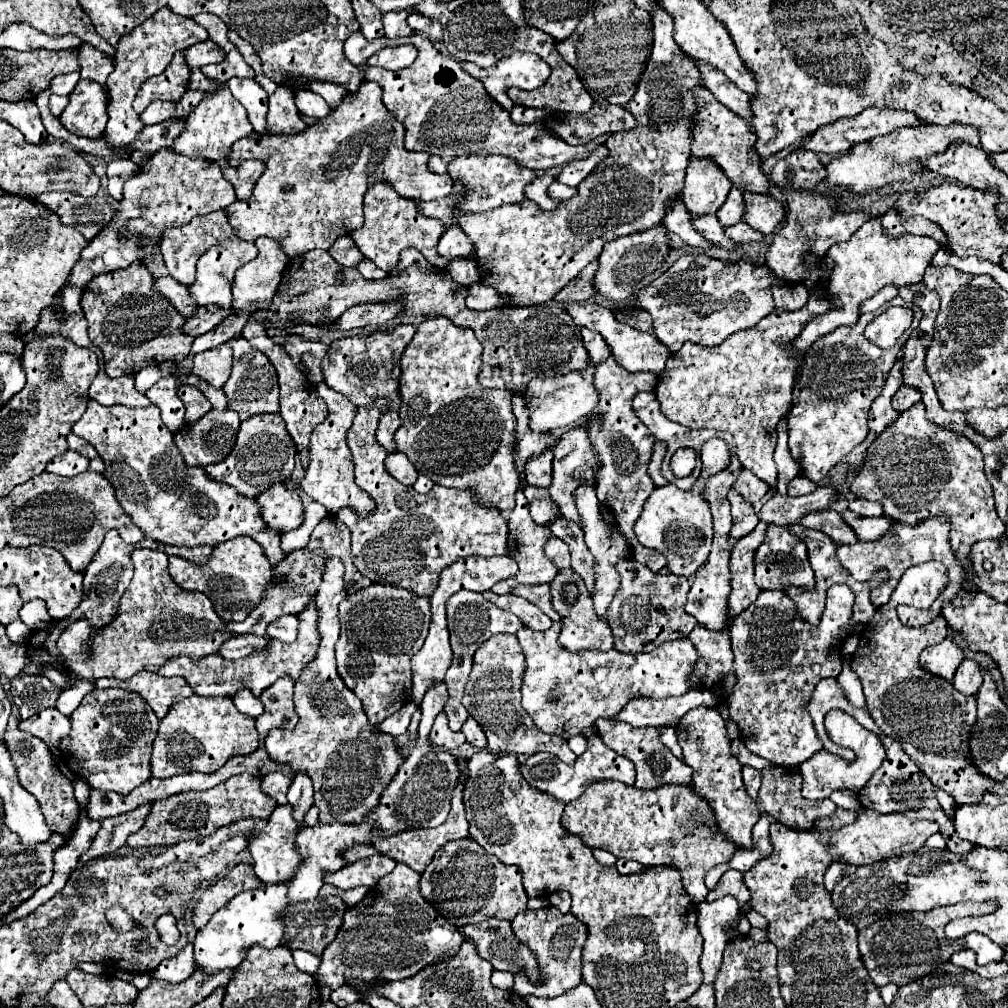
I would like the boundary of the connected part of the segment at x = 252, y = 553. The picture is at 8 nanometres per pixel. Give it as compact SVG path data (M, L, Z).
M238 536L228 542L222 542L220 546L214 546L212 558L204 562L204 566L196 566L194 562L188 562L180 556L168 556L168 572L172 580L184 588L184 590L198 590L204 592L216 610L216 614L226 620L244 620L248 612L260 602L262 592L266 590L266 584L272 576L272 566L268 558L264 558L264 552L260 550L258 542L254 542L248 536Z

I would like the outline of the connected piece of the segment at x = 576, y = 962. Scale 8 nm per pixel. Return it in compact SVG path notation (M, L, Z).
M550 904L538 910L526 910L512 920L512 930L522 944L532 948L532 954L536 956L536 962L540 966L540 978L542 978L542 982L534 984L528 980L524 970L520 974L514 974L516 994L556 998L582 982L582 946L586 942L588 928L572 912L560 914L560 910L556 910L556 906L550 906Z

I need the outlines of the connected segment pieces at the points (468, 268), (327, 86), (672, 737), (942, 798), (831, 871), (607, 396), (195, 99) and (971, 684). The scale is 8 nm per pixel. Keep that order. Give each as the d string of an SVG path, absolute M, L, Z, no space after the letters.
M456 258L450 260L448 268L446 268L454 282L458 282L460 286L470 286L474 282L478 282L478 270L476 270L476 260L464 260L464 258Z
M312 82L312 84L306 84L306 86L298 86L298 88L312 88L312 92L320 94L332 110L338 108L348 94L342 86L336 86L336 84L330 84L330 82L316 82L316 84Z
M660 726L658 732L660 732L660 742L662 742L664 746L668 746L670 752L672 752L676 758L682 758L682 750L680 750L680 746L678 746L676 730L674 730L674 728L668 728L668 726Z
M934 786L934 790L936 790L936 798L938 798L940 806L944 808L944 812L946 812L946 814L954 814L954 810L956 810L956 802L950 798L950 794L944 794L942 790L938 790L938 786Z
M832 862L832 866L828 866L828 872L824 874L824 886L828 892L832 892L832 888L836 886L836 882L848 874L854 872L854 866L846 866L842 862Z
M610 356L604 364L596 368L592 382L598 392L598 404L594 412L588 416L588 434L600 462L600 468L596 472L596 496L600 498L602 506L614 510L616 524L622 530L622 534L628 538L634 552L634 560L648 566L652 572L660 572L666 566L666 558L656 550L642 546L632 532L632 526L642 512L642 504L646 502L646 498L654 488L650 476L646 474L646 466L652 456L654 436L636 418L632 410L632 398L638 392L654 390L656 376L650 372L636 372L636 374L628 372L616 364L614 356Z
M186 90L180 98L180 102L152 102L142 114L140 120L144 124L160 124L164 120L170 118L188 118L188 114L194 110L196 104L200 104L200 100L204 98L204 94L200 90Z
M966 658L960 664L960 668L956 670L952 684L962 694L976 694L978 688L982 686L982 670L980 670L980 666L974 660Z

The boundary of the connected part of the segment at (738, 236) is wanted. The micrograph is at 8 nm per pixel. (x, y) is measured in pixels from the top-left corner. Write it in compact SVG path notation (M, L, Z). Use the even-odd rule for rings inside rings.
M738 222L736 226L724 228L724 234L726 234L728 238L732 238L736 244L738 244L738 242L750 244L750 242L756 242L756 240L762 240L762 238L764 238L758 230L752 230L746 222Z

